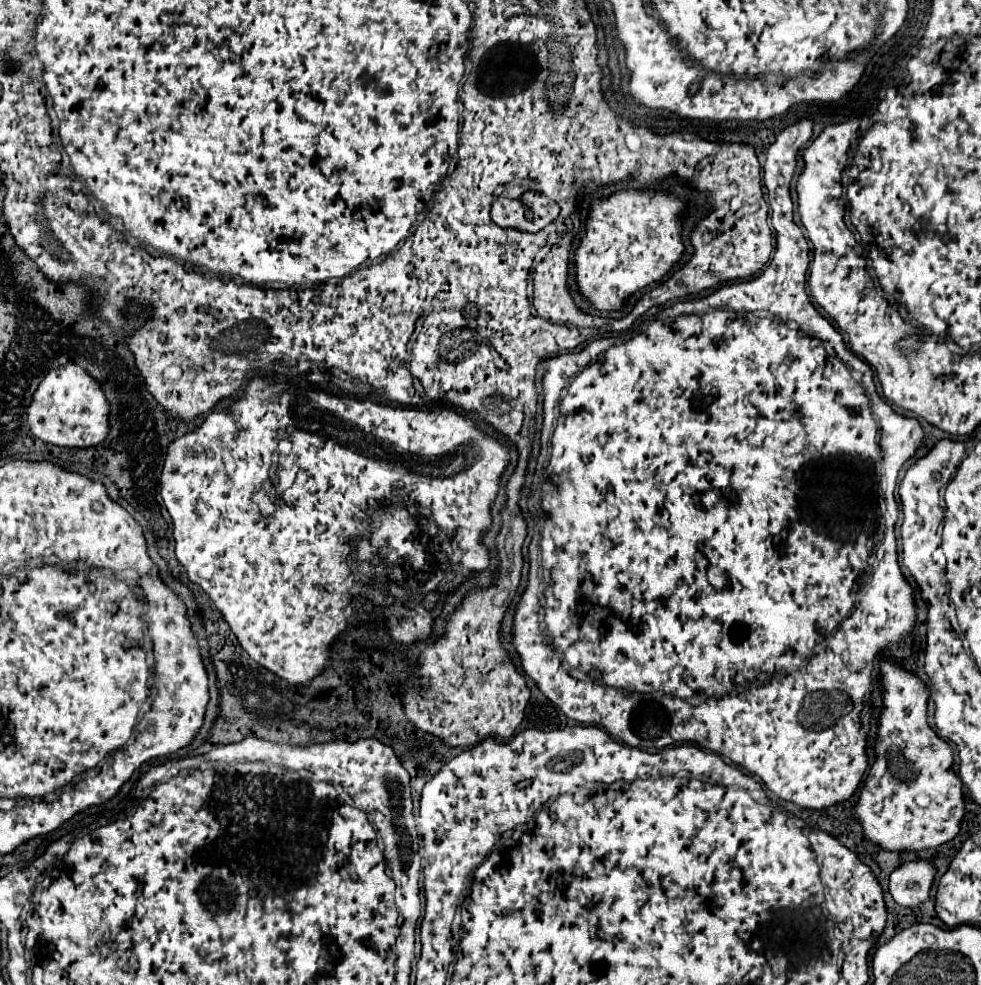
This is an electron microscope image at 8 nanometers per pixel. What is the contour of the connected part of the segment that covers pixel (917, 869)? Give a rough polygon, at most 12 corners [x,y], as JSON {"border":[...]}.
{"border":[[906,861],[890,875],[902,907],[930,899],[932,861]]}

